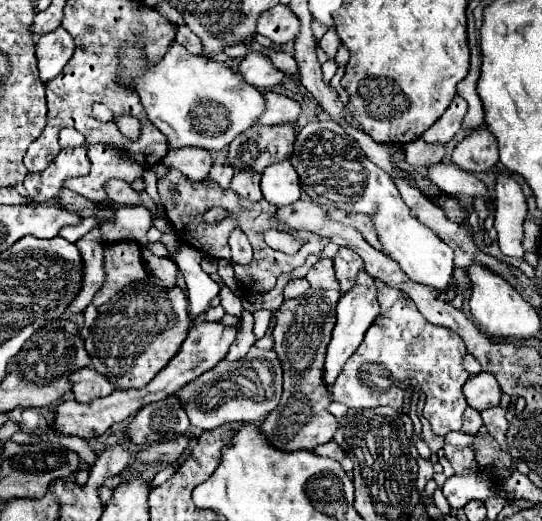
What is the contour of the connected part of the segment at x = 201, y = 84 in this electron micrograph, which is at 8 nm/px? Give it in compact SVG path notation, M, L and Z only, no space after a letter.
M173 42L163 60L155 68L145 66L139 48L129 46L119 52L123 68L119 72L125 84L135 84L149 120L165 134L171 148L205 148L219 152L241 132L255 124L265 108L263 92L251 90L251 84L231 72L223 62L207 56L193 56L181 44Z

